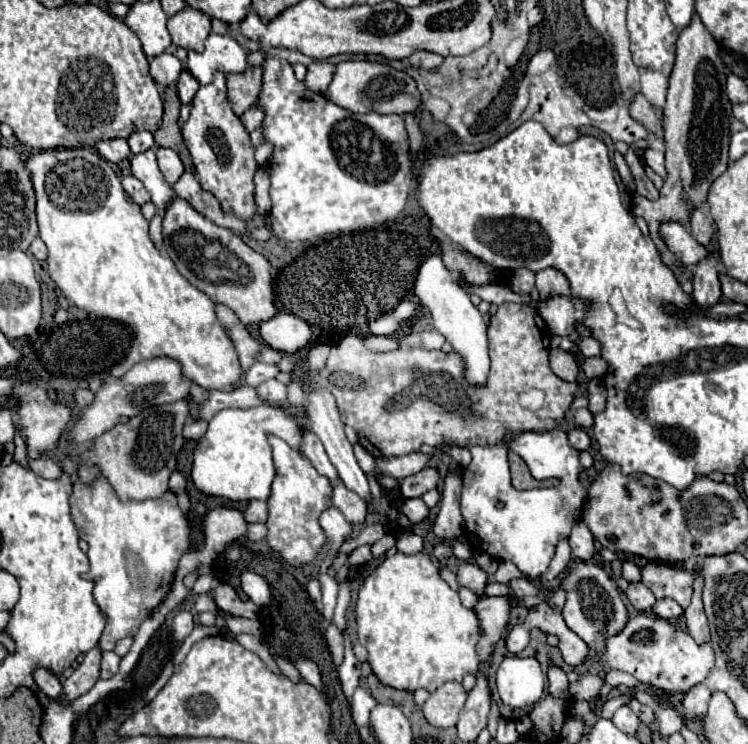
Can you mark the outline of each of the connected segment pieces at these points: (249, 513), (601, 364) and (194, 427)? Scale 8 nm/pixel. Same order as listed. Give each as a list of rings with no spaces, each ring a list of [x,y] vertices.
[[[252,500],[248,504],[248,508],[244,510],[244,518],[248,522],[266,522],[266,518],[268,518],[268,506],[266,506],[266,502]]]
[[[594,356],[594,358],[586,358],[584,364],[582,364],[582,370],[588,378],[600,378],[604,372],[606,372],[608,364],[604,362],[604,358],[600,356]]]
[[[188,422],[184,426],[184,438],[186,440],[200,440],[204,436],[204,430],[208,430],[206,422]]]

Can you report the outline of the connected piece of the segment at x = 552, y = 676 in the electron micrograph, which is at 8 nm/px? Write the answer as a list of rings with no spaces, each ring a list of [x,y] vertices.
[[[550,666],[550,670],[548,670],[548,694],[556,694],[556,698],[570,698],[568,678],[556,666]]]

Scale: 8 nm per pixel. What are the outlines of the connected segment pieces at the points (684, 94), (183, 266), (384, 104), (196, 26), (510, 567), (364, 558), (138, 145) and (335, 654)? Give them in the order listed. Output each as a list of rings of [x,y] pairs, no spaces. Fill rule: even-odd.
[[[694,14],[692,22],[680,32],[676,64],[670,74],[670,88],[664,106],[664,140],[666,140],[666,180],[660,190],[660,198],[650,202],[634,196],[632,212],[642,216],[650,228],[658,228],[664,222],[686,224],[692,210],[706,202],[712,182],[728,166],[730,146],[730,120],[732,104],[726,94],[724,62],[720,58],[720,44],[708,34],[700,16]]]
[[[178,196],[172,198],[162,218],[164,246],[168,256],[174,260],[182,276],[206,292],[214,304],[228,306],[242,324],[260,324],[278,312],[274,306],[272,268],[268,260],[246,246],[238,234],[200,216],[186,200]]]
[[[346,60],[336,66],[334,80],[324,96],[336,106],[350,112],[378,112],[378,114],[408,114],[420,106],[420,92],[412,76],[396,70],[384,62],[372,60]]]
[[[184,8],[168,20],[168,32],[172,36],[172,42],[176,46],[196,52],[204,50],[204,40],[210,34],[210,28],[210,16],[196,8]]]
[[[502,562],[502,564],[498,566],[496,573],[488,578],[488,582],[502,580],[502,582],[508,584],[512,578],[528,578],[528,576],[526,576],[526,574],[520,574],[520,570],[518,570],[512,562]]]
[[[358,546],[350,556],[348,556],[348,566],[362,566],[362,564],[366,564],[368,560],[372,558],[372,554],[370,554],[370,546]]]
[[[138,130],[138,132],[132,132],[132,134],[128,136],[128,144],[130,144],[130,150],[132,150],[134,154],[138,154],[138,152],[142,152],[142,150],[152,148],[152,146],[154,146],[154,138],[152,138],[152,134],[146,132],[146,130]]]
[[[330,624],[328,630],[326,630],[326,634],[324,634],[324,638],[326,638],[328,650],[330,650],[330,654],[332,654],[334,666],[338,668],[344,660],[344,638],[342,638],[342,632],[340,632],[334,624]]]

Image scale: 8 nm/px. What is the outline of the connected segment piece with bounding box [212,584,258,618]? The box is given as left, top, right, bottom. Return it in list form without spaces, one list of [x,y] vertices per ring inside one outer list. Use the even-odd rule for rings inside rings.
[[[218,584],[216,590],[212,590],[214,602],[220,612],[230,614],[230,616],[242,616],[242,618],[256,618],[258,616],[258,606],[242,602],[236,590],[228,584]]]

